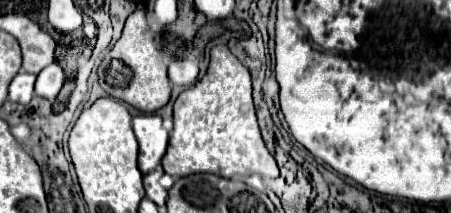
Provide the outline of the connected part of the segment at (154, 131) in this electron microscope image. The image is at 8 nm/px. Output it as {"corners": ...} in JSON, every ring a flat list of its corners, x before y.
{"corners":[[157,113,133,117,132,127,139,141,139,169,143,175,151,173,165,155,167,131,163,129]]}

